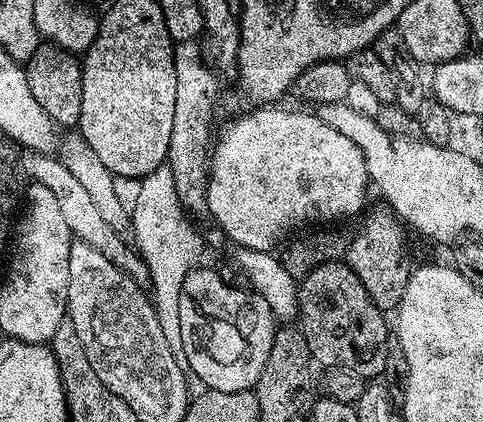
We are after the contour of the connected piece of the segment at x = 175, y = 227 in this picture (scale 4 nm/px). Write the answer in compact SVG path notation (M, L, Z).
M168 162L159 165L141 181L135 202L131 204L131 236L134 236L134 247L147 265L148 277L154 292L151 292L155 315L165 341L172 349L177 364L186 367L184 345L181 339L180 290L184 276L194 269L195 262L203 252L203 238L189 222L190 217L183 209L182 202L175 188L173 168Z

